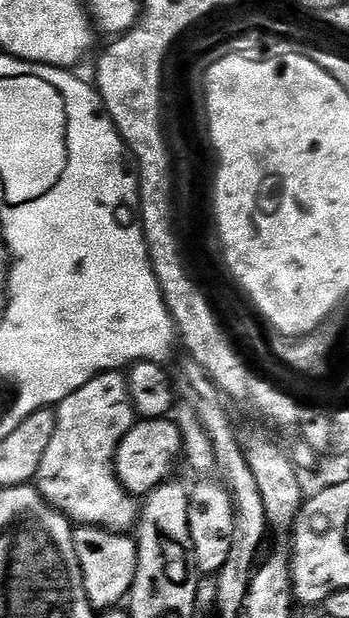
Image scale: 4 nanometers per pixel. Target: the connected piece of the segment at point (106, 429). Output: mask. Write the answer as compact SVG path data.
M121 371L100 373L95 379L79 387L79 391L67 395L67 399L63 399L61 404L56 406L55 436L43 454L43 463L39 463L35 487L45 496L45 502L54 505L74 526L98 525L101 529L129 531L139 520L138 498L121 486L115 464L119 443L135 424L133 404L125 378L126 374Z

